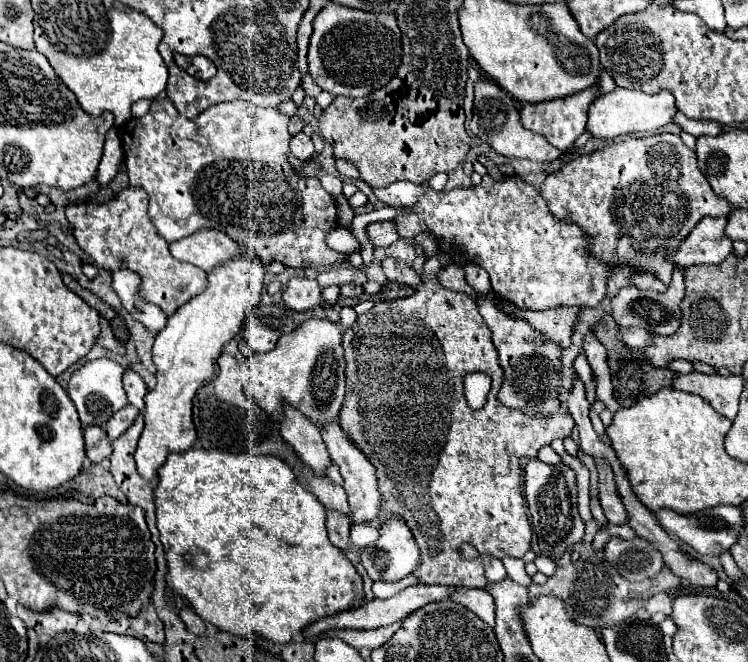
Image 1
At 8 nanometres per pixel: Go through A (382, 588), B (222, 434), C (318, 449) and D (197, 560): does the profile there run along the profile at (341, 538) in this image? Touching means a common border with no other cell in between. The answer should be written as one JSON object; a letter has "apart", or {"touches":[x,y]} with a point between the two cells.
{"A":"apart","B":{"touches":[337,509]},"C":"apart","D":{"touches":[327,533]}}

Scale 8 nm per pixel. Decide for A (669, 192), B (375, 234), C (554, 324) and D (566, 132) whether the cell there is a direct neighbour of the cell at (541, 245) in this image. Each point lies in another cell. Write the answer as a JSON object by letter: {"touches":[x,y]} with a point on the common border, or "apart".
{"A":{"touches":[574,226]},"B":{"touches":[398,228]},"C":{"touches":[531,308]},"D":"apart"}

